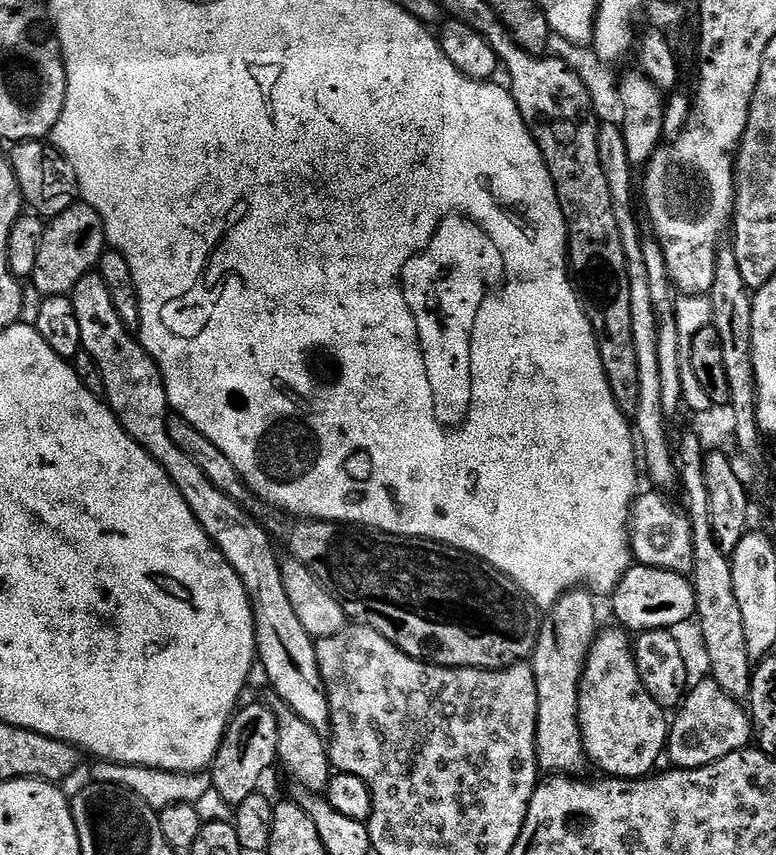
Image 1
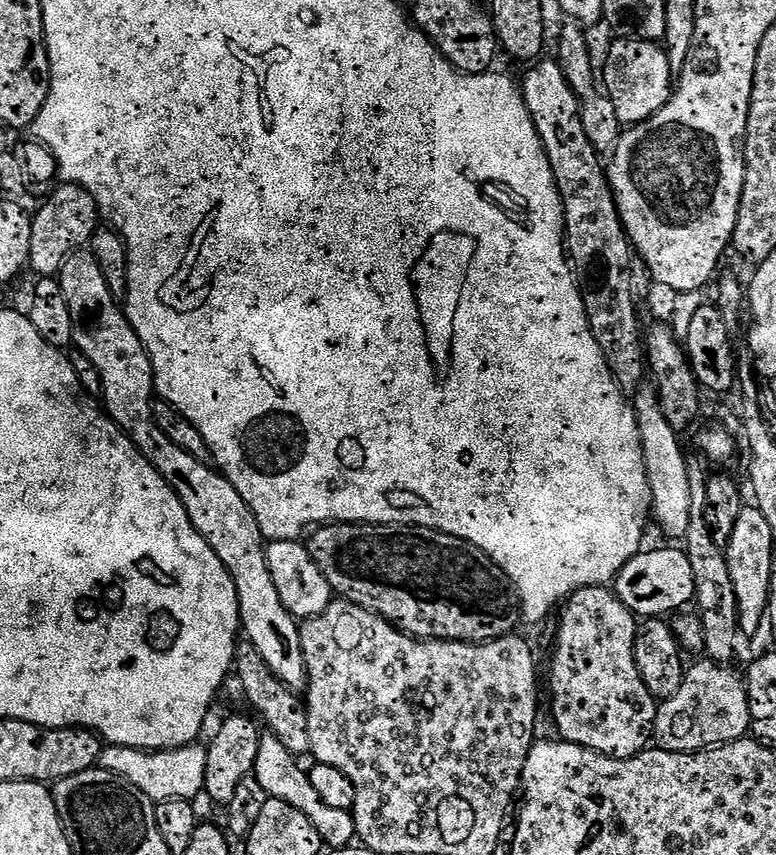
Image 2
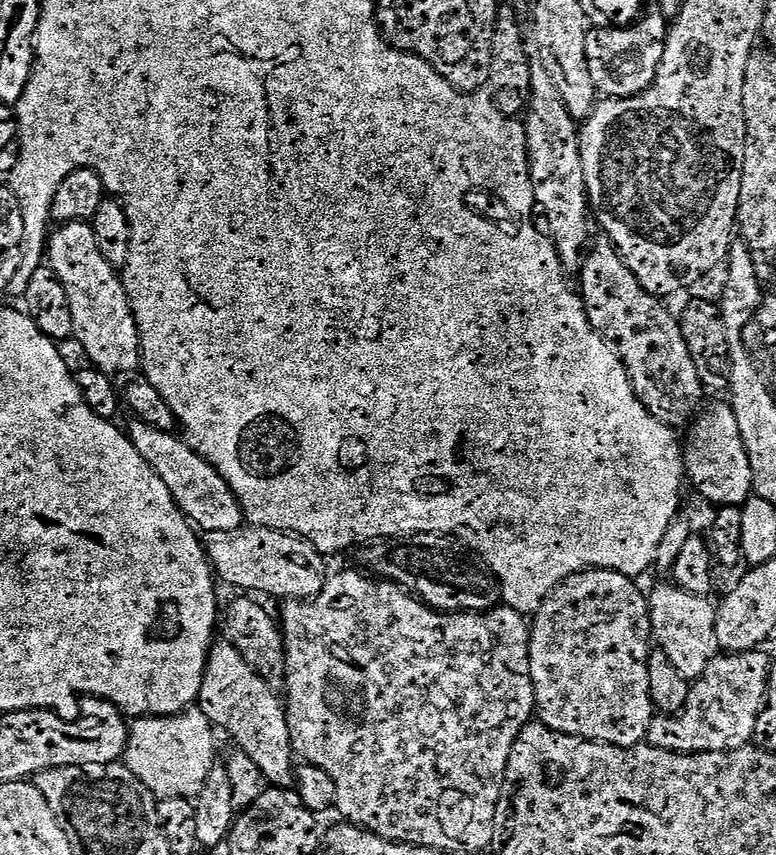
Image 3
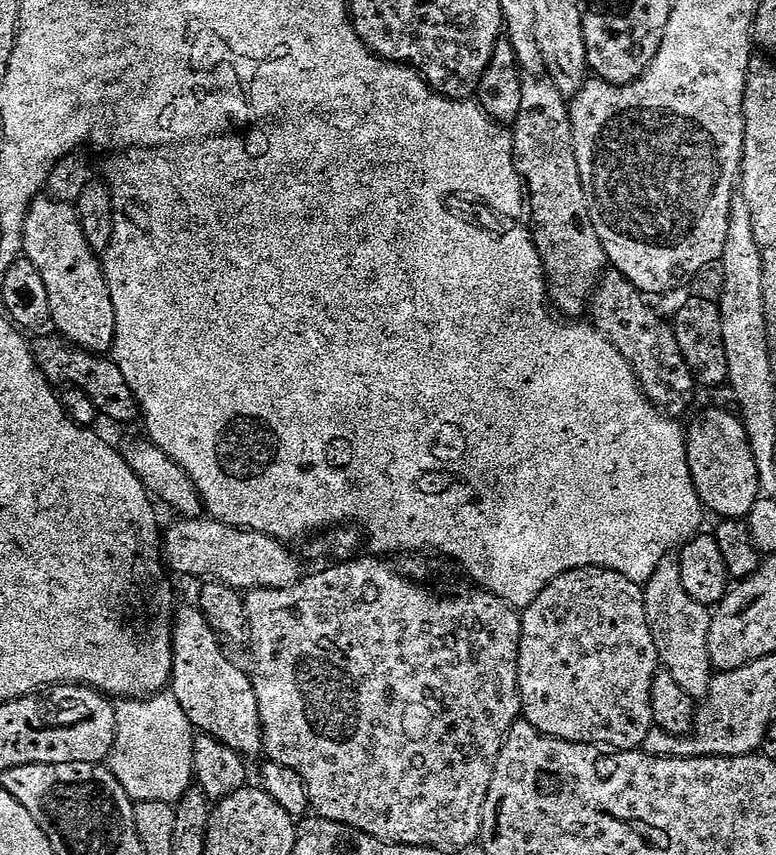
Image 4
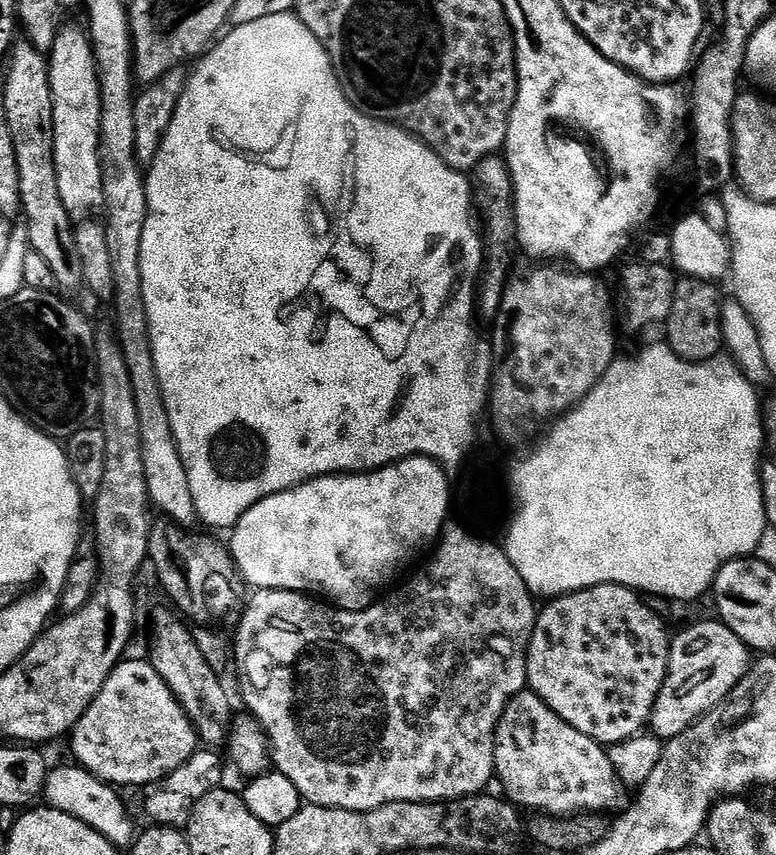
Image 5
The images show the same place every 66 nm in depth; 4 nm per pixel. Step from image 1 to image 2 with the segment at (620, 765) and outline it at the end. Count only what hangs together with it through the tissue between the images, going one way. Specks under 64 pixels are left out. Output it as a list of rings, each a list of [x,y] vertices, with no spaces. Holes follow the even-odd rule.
[[[604,586],[576,589],[566,607],[566,616],[560,624],[560,637],[556,640],[556,658],[552,662],[552,712],[564,735],[561,737],[569,744],[580,744],[616,760],[631,760],[649,747],[658,707],[657,699],[647,689],[636,664],[637,617],[619,600],[615,591]]]

